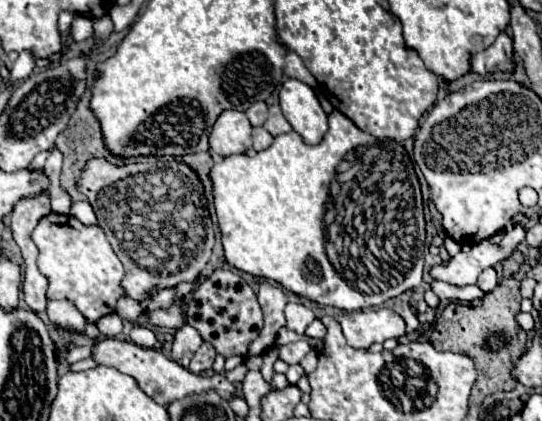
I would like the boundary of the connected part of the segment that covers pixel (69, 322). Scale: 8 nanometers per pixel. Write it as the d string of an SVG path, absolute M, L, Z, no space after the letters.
M48 300L46 306L50 322L54 322L60 328L74 330L74 332L84 332L84 316L82 312L70 302L70 300Z

